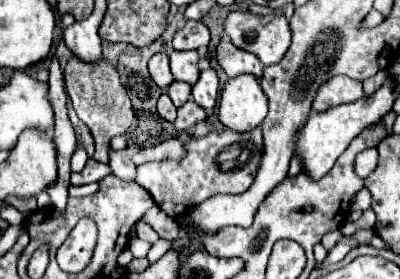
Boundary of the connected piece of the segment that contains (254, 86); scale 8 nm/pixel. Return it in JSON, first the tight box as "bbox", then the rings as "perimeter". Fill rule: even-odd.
{"bbox":[218,75,268,133],"perimeter":[[[238,75],[228,79],[222,89],[218,119],[226,129],[244,133],[262,123],[268,113],[268,101],[254,75]]]}

